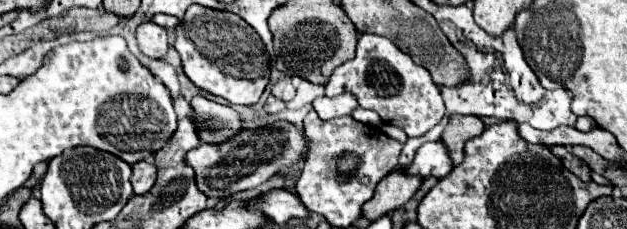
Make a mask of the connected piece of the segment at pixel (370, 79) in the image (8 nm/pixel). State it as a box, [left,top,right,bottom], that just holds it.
[325,33,445,137]

